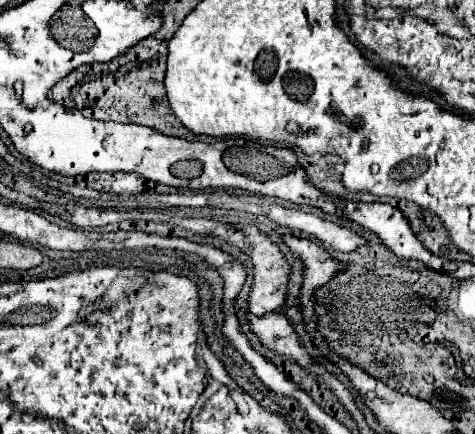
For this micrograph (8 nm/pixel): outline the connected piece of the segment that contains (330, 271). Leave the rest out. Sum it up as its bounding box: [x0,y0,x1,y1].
[284,235,346,327]

